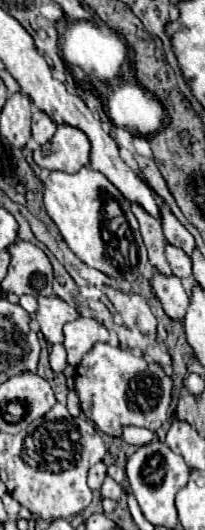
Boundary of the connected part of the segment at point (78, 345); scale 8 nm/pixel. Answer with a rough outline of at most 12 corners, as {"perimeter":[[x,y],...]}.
{"perimeter":[[94,318],[64,326],[68,364],[76,368],[110,332]]}

